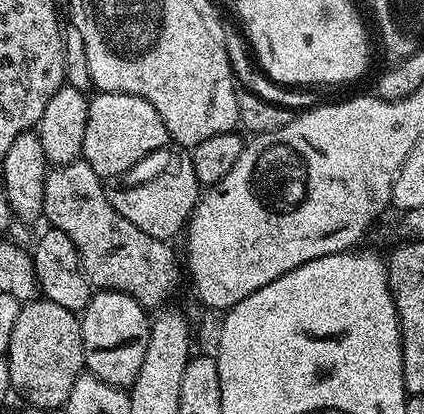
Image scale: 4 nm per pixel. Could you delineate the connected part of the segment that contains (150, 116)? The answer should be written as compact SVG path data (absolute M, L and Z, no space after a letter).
M96 92L88 100L89 119L85 119L85 143L82 160L100 179L119 177L139 165L150 153L168 144L167 128L153 103L128 93Z

